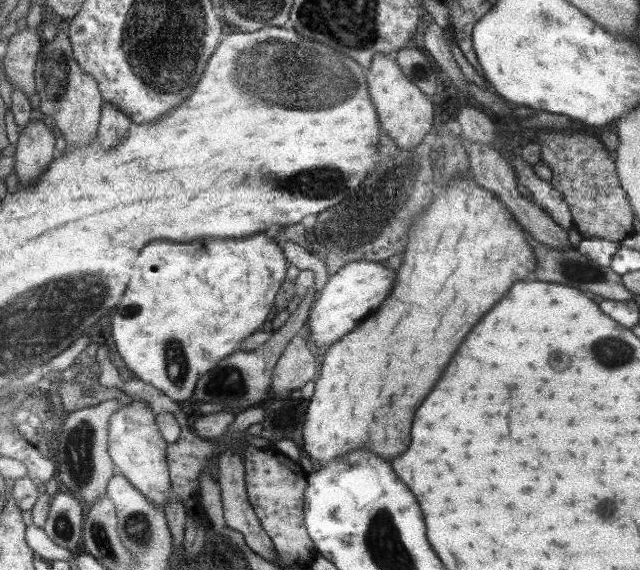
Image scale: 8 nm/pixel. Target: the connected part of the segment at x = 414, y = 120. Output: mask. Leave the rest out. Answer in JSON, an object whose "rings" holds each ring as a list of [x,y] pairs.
{"rings":[[[376,54],[372,66],[368,68],[367,78],[374,106],[380,108],[380,122],[384,122],[384,132],[396,140],[400,151],[411,150],[422,144],[422,138],[430,132],[434,124],[432,102],[419,90],[419,86],[404,74],[394,55]]]}

